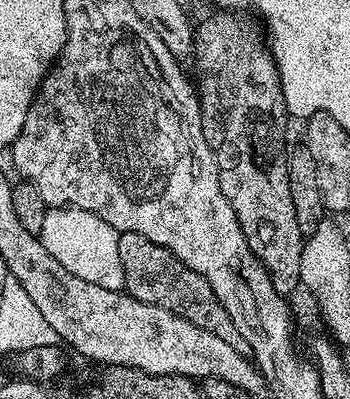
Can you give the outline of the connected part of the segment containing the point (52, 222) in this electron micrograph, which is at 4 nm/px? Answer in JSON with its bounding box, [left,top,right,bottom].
[39,207,124,289]

